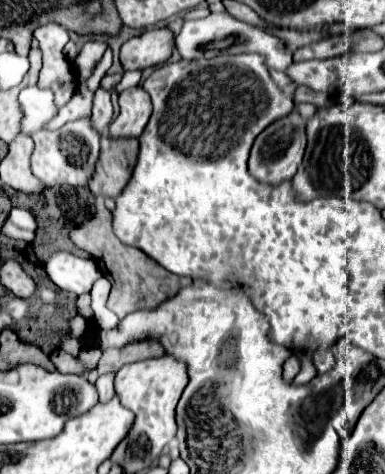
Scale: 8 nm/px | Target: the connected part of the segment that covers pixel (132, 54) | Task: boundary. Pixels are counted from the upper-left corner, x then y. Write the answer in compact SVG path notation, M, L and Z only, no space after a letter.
M166 28L148 30L142 36L130 38L120 50L120 62L126 72L146 70L164 64L172 54L172 32Z

